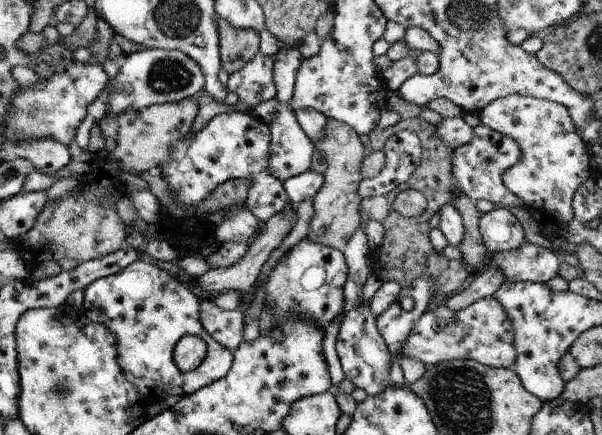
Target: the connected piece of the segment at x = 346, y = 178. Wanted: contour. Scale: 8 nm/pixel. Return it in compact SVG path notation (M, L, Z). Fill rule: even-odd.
M327 118L325 137L314 145L315 149L319 149L325 155L328 168L322 187L313 197L315 213L306 238L310 242L332 246L343 252L363 223L359 185L363 180L360 166L366 156L364 145L353 127L334 118Z

